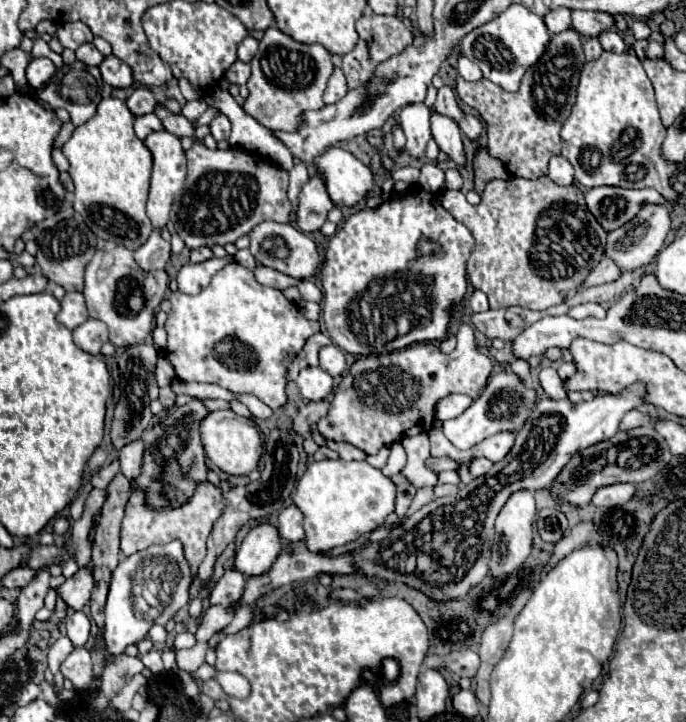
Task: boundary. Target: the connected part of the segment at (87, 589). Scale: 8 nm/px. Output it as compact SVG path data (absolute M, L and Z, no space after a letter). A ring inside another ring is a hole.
M81 567L81 571L77 571L71 579L67 579L57 593L61 595L61 599L73 607L73 609L83 609L85 603L89 603L93 591L93 573L89 567Z

